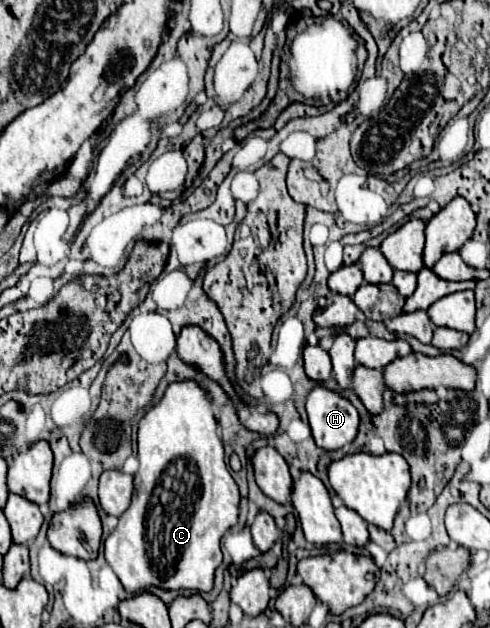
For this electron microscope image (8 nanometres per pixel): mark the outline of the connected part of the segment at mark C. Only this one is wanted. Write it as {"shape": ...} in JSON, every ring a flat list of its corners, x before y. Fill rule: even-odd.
{"shape":[[180,380,180,382,172,382,162,400,152,406,144,418,138,422,138,460,140,460,140,470,136,474,136,480,134,480,134,496,132,496,132,504,130,508,120,516,120,522,118,526,114,528,114,532,106,538,104,542,104,556,106,556,106,562,112,570,116,570,120,582,124,582,124,588,128,592,144,592,144,590,150,590,152,586,158,586,158,588,166,588,166,590,182,590,182,588,190,588,190,590,202,590,202,592,208,592,212,588,212,580,214,580,214,570,218,568,218,564,222,562,222,552,220,552,220,538,226,534,226,530,230,526,236,524,238,520,238,502,240,502,240,494,238,494,238,486,236,482,232,480,226,464,224,464,224,446,222,446,222,438,218,436,218,422,212,414,212,402,208,398,208,392,200,386,200,382,196,380]]}

